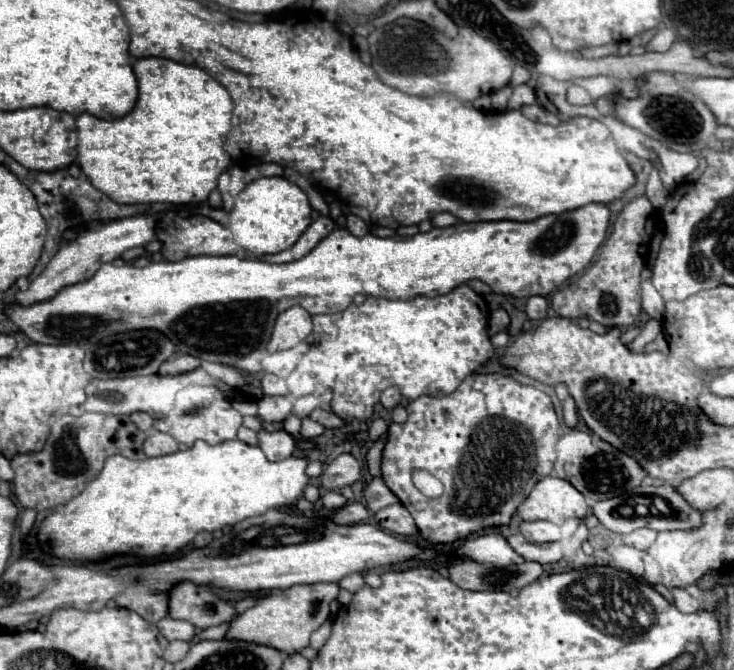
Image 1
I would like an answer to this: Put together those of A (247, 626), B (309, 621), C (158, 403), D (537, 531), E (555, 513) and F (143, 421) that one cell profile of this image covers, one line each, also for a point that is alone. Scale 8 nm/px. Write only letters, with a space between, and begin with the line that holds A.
A B
C
D
E
F

